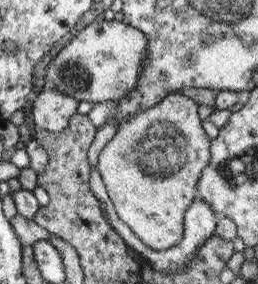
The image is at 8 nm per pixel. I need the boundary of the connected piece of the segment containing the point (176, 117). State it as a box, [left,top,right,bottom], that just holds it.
[96,94,210,252]

